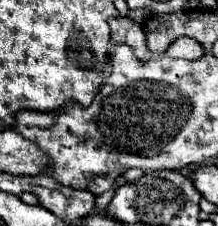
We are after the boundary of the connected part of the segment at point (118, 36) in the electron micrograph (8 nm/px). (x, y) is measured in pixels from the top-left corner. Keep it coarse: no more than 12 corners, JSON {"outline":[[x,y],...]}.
{"outline":[[127,17],[109,19],[111,43],[125,43],[139,61],[149,61],[145,33]]}

